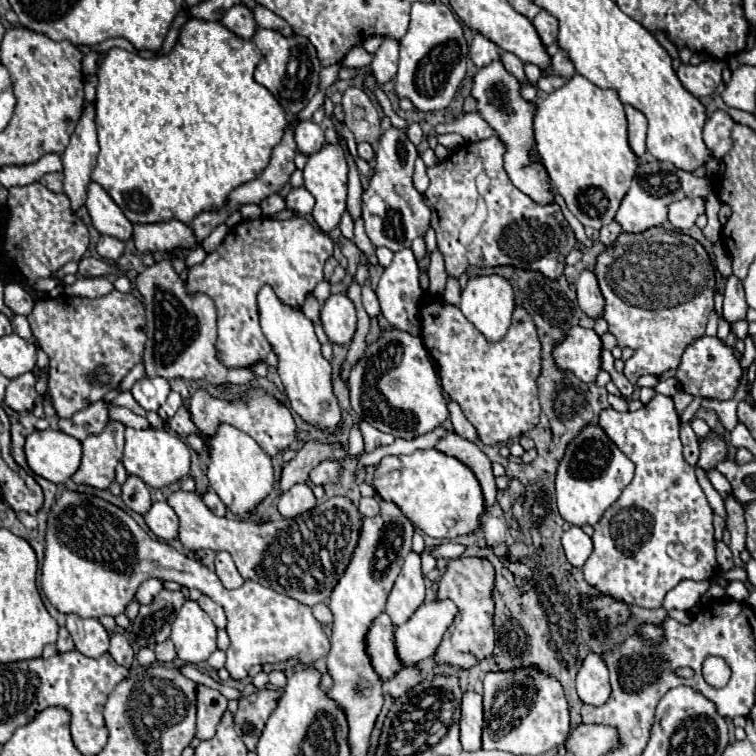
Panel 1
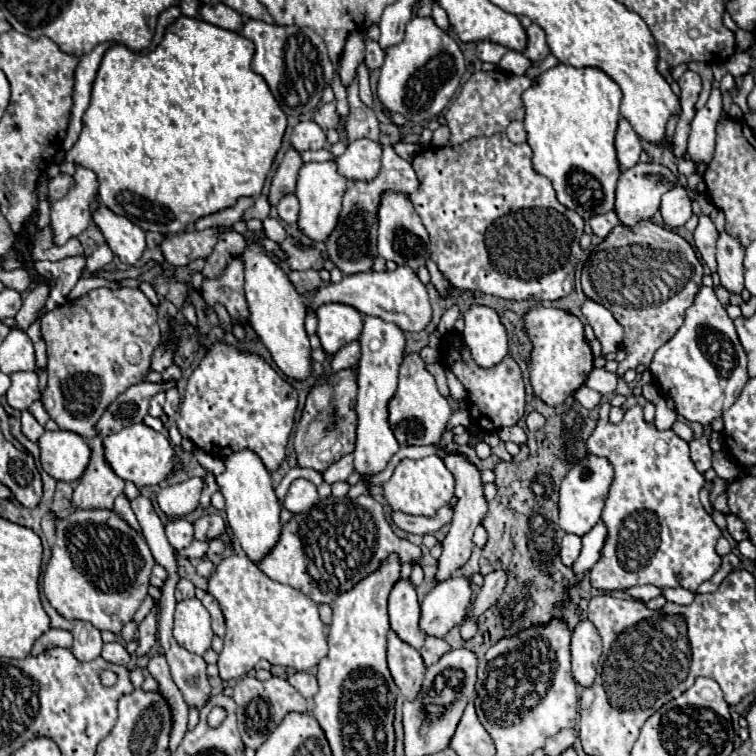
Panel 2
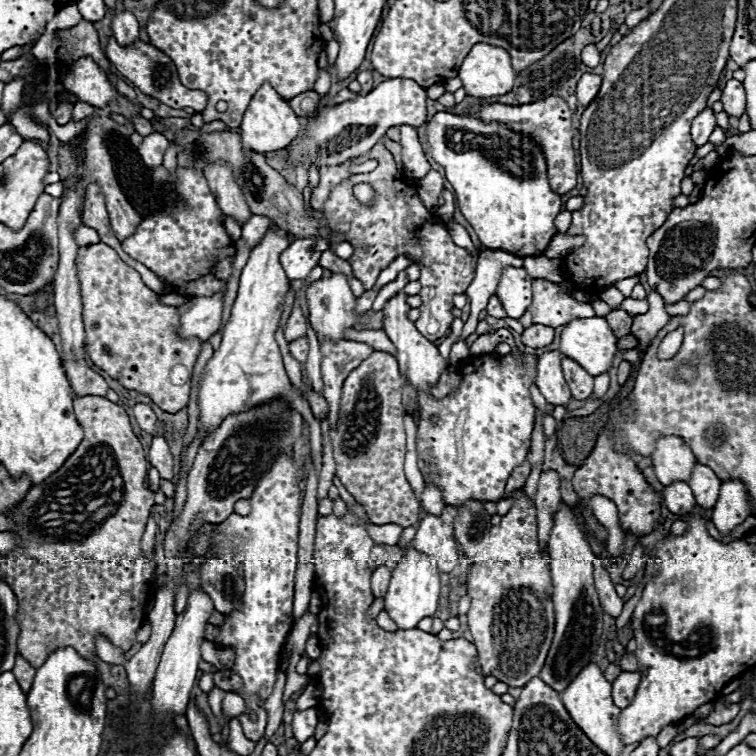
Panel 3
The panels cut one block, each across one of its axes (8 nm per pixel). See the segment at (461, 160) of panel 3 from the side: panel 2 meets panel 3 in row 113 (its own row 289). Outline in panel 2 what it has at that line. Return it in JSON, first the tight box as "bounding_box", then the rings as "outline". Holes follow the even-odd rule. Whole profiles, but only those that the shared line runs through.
{"bounding_box":[426,260,452,294],"outline":[[[428,260],[426,262],[426,268],[428,268],[428,272],[430,272],[430,276],[432,276],[432,284],[436,286],[436,290],[440,292],[440,294],[446,294],[452,286],[448,284],[448,280],[440,274],[440,270],[438,270],[438,266],[432,262],[432,260]]]}

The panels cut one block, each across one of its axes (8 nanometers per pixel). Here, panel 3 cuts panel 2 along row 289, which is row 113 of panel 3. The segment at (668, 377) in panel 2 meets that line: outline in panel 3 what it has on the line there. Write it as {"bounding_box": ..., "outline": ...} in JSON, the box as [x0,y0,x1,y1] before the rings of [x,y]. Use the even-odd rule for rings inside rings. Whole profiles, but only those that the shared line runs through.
{"bounding_box":[690,110,716,146],"outline":[[[702,110],[694,120],[692,120],[692,128],[690,128],[690,134],[692,134],[692,140],[696,146],[702,146],[708,142],[708,136],[712,134],[716,126],[716,120],[714,120],[714,112],[712,110]]]}

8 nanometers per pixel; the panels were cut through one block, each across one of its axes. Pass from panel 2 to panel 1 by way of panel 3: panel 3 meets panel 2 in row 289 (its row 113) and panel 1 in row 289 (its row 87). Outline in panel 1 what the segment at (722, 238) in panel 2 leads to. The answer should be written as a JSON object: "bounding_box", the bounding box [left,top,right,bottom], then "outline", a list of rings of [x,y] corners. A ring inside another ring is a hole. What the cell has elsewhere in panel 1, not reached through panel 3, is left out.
{"bounding_box":[724,276,748,324],"outline":[[[730,276],[724,290],[724,318],[728,324],[736,324],[740,320],[746,320],[748,304],[744,300],[742,282],[736,276]]]}

